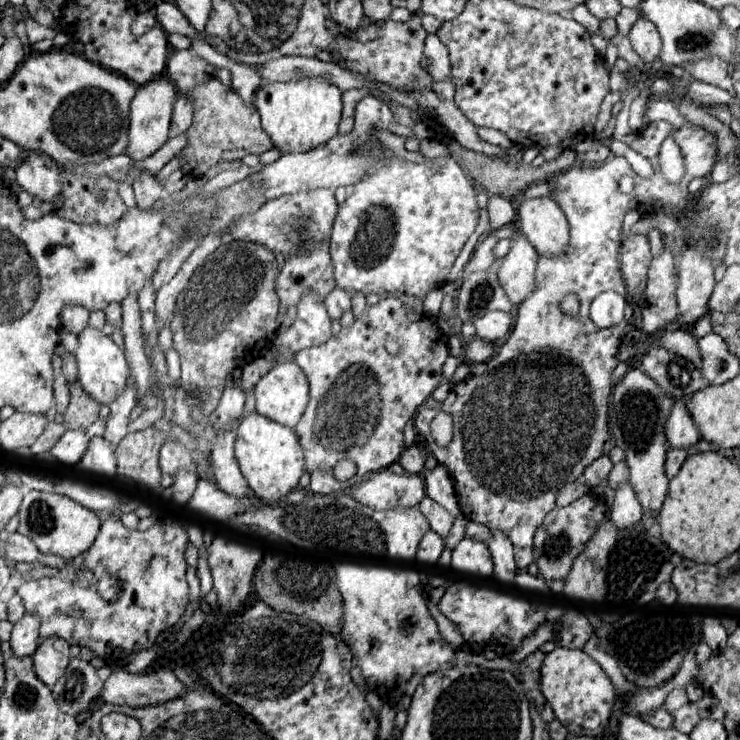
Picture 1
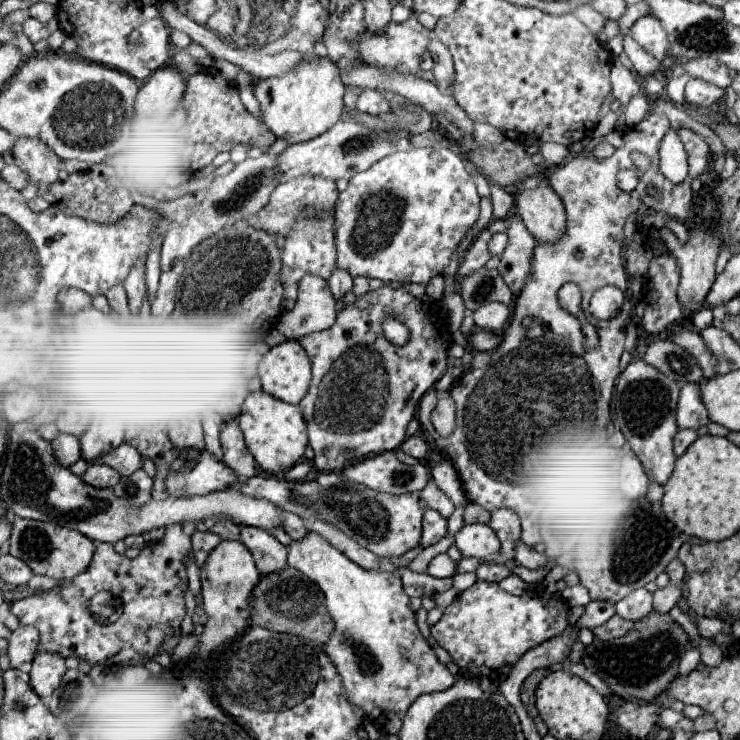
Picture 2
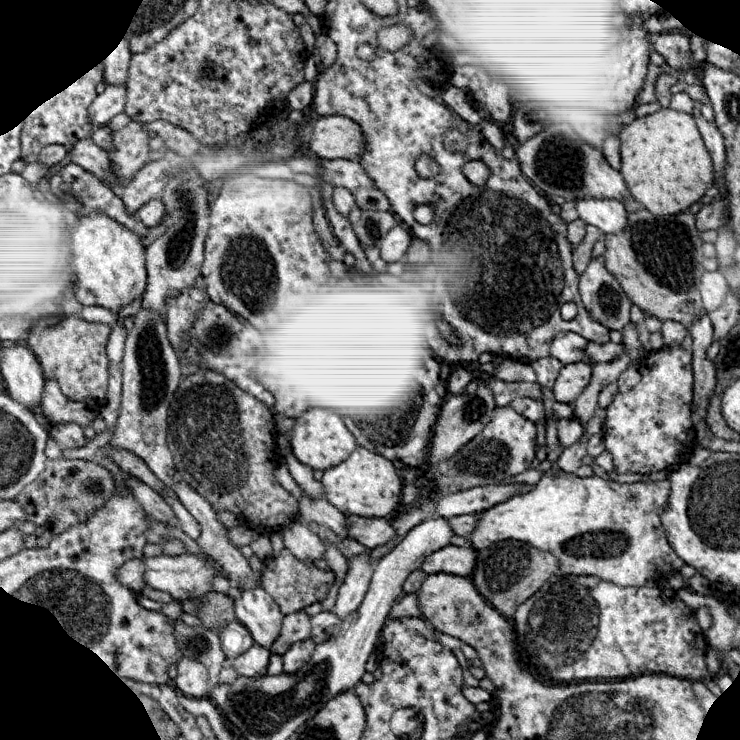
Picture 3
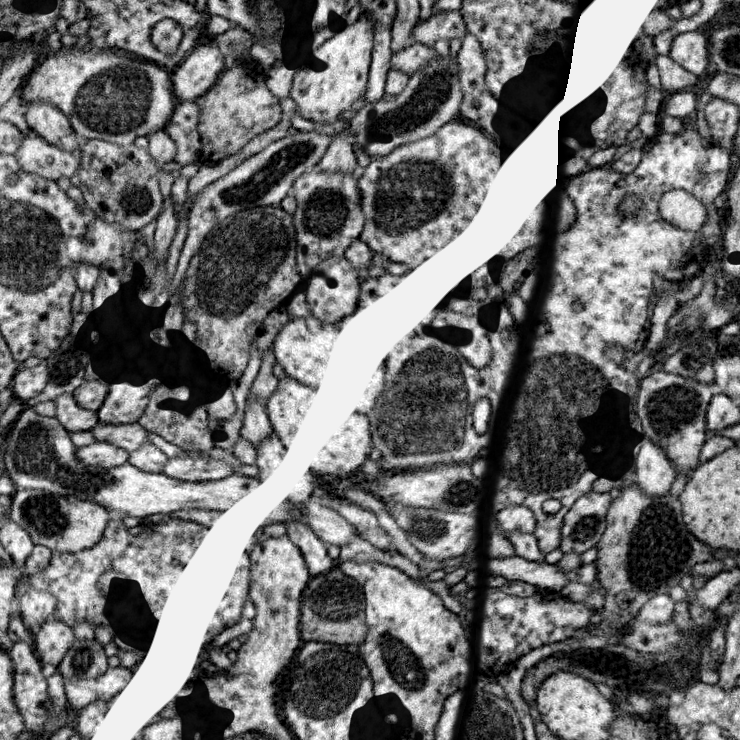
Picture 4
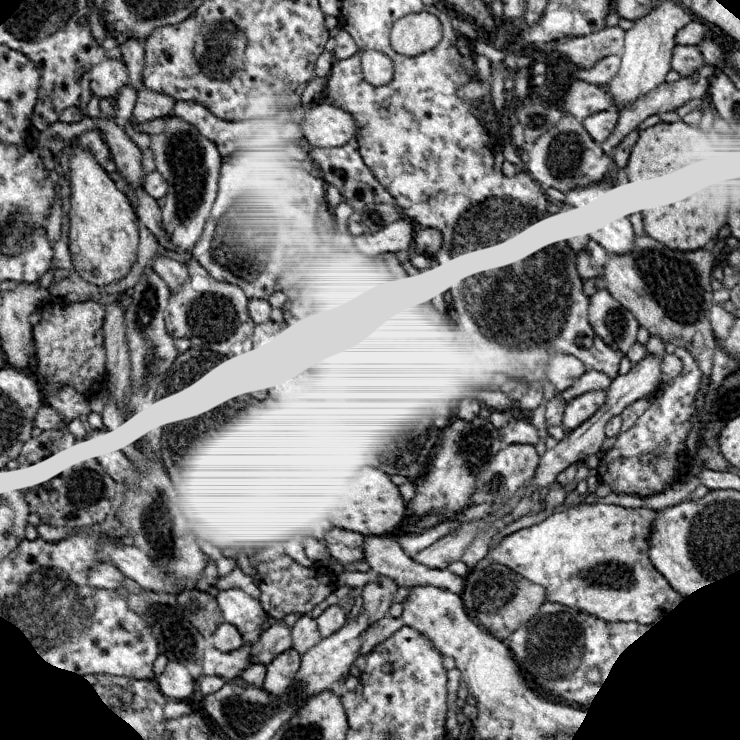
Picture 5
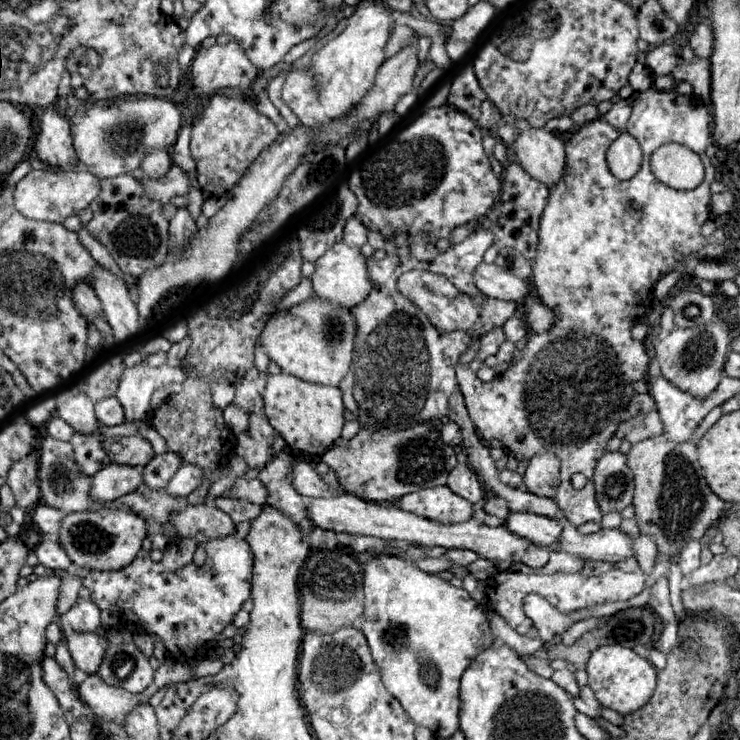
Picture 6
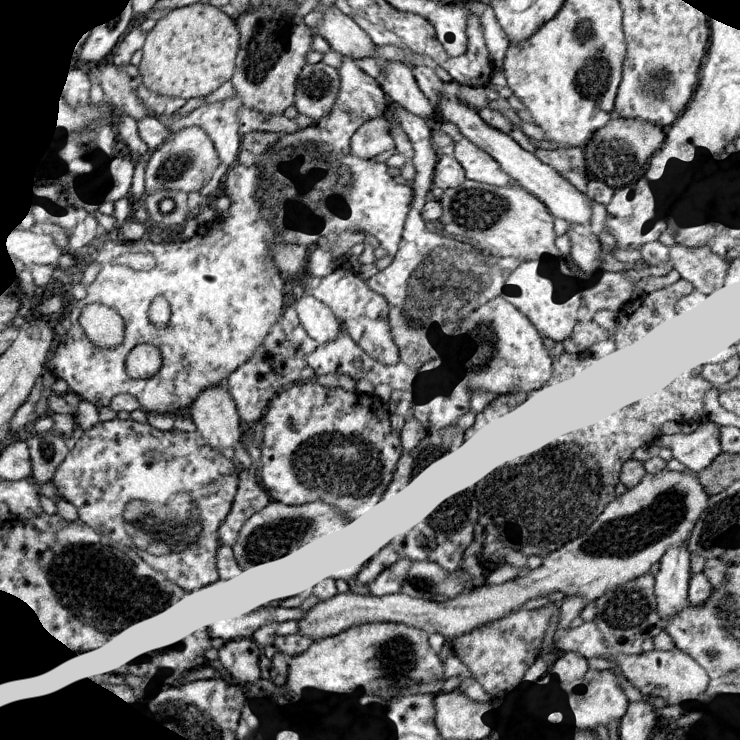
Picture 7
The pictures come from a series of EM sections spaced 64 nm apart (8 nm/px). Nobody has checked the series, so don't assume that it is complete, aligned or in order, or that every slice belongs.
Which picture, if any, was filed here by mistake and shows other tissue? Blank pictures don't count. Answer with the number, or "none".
none

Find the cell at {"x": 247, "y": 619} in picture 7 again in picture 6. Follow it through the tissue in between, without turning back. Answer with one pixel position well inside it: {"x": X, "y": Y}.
{"x": 467, "y": 29}

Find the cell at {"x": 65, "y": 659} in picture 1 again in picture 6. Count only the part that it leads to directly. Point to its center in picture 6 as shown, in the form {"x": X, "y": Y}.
{"x": 87, "y": 649}

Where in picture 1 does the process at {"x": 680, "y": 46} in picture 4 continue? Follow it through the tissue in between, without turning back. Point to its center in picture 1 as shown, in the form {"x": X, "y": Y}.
{"x": 646, "y": 41}

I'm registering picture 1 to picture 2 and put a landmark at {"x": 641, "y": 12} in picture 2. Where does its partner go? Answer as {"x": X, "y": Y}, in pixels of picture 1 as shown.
{"x": 640, "y": 15}

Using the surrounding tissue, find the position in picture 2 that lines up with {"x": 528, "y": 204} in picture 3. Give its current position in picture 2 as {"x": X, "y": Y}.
{"x": 597, "y": 401}

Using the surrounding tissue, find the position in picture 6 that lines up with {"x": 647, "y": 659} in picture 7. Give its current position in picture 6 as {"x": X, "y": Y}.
{"x": 82, "y": 199}

